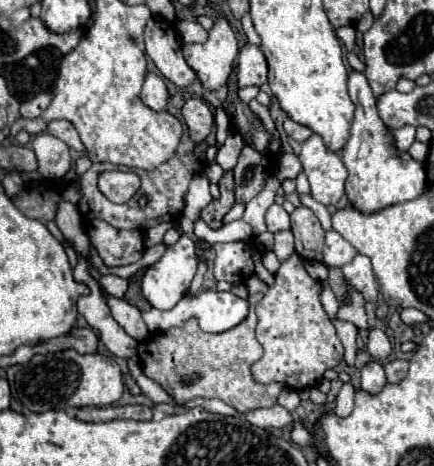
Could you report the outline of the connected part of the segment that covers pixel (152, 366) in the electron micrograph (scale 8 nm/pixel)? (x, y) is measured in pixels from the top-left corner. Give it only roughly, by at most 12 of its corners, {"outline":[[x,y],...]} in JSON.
{"outline":[[255,312],[221,334],[189,318],[139,342],[143,372],[175,402],[275,406],[257,384]]}

